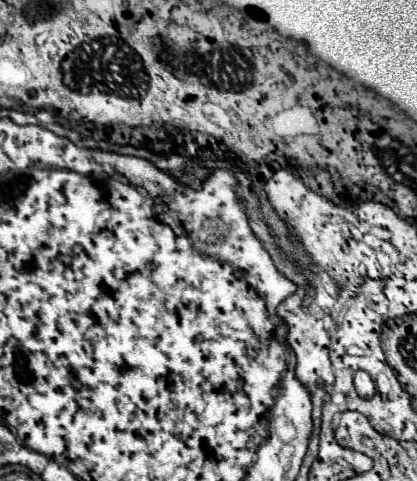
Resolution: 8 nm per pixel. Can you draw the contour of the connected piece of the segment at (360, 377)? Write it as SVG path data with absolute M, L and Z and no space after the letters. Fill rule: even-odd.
M356 371L356 375L354 375L354 387L356 387L358 395L364 397L364 399L368 399L368 397L372 397L372 395L376 393L374 381L372 381L370 375L364 373L364 371Z

